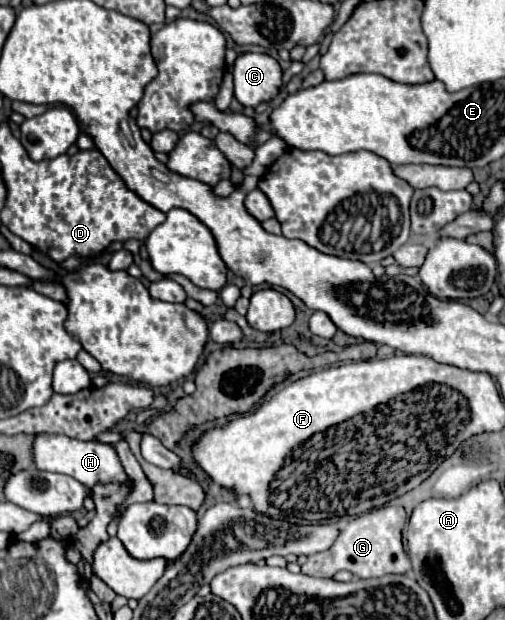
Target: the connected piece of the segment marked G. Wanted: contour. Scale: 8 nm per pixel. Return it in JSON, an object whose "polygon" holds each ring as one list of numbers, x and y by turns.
{"polygon":[[382,506,362,516,350,518,340,524,340,534,330,550,308,556,302,564,302,572,316,578,332,578,340,570,348,570,358,578,378,578,384,574,404,574,412,568,412,562,402,546,402,528,408,516,402,506]]}

